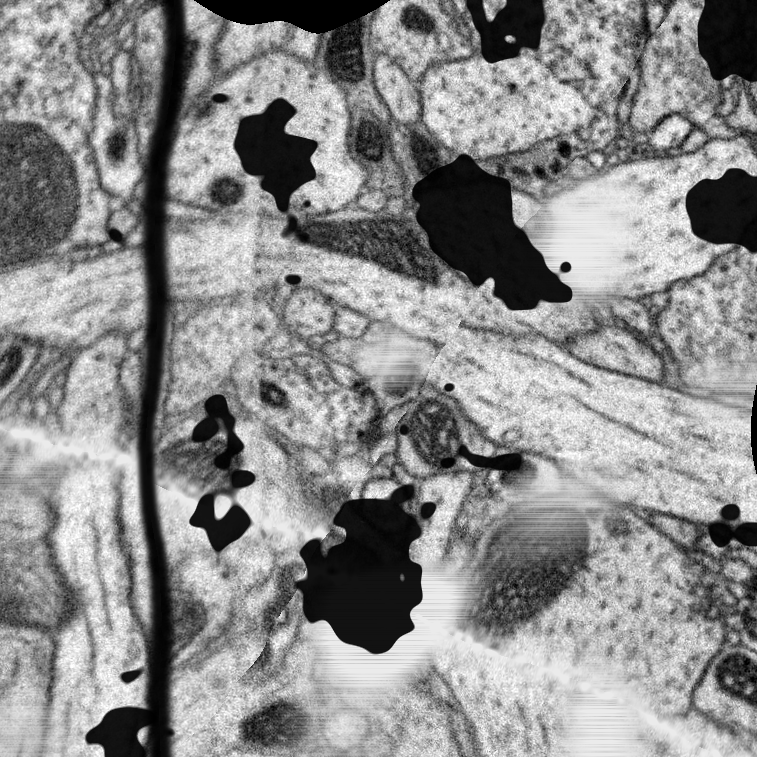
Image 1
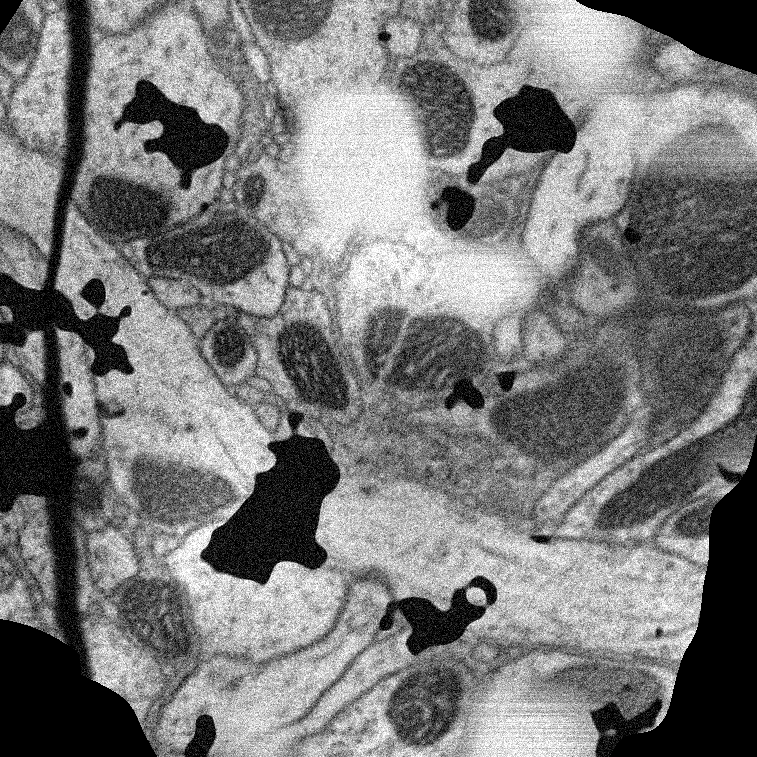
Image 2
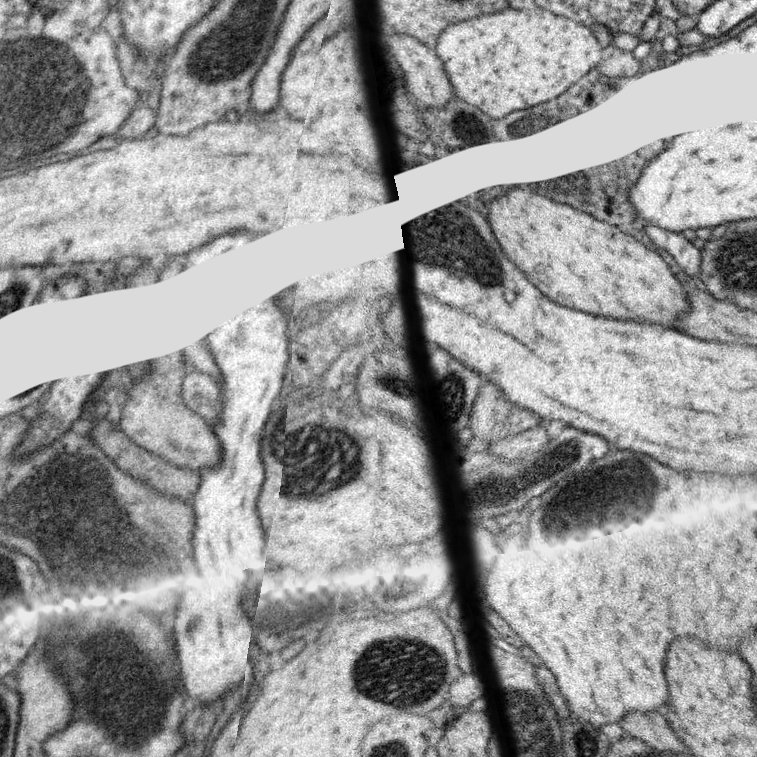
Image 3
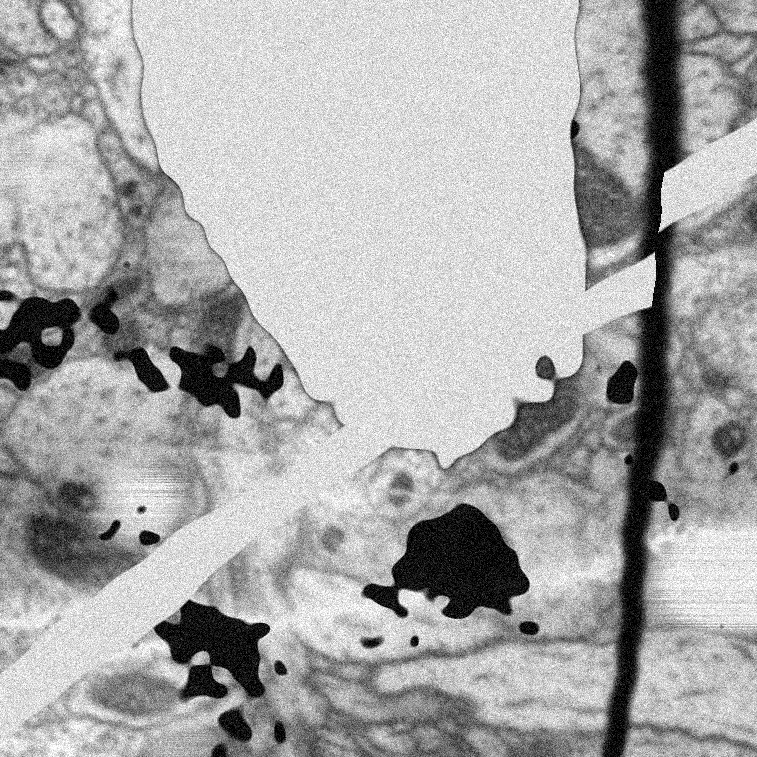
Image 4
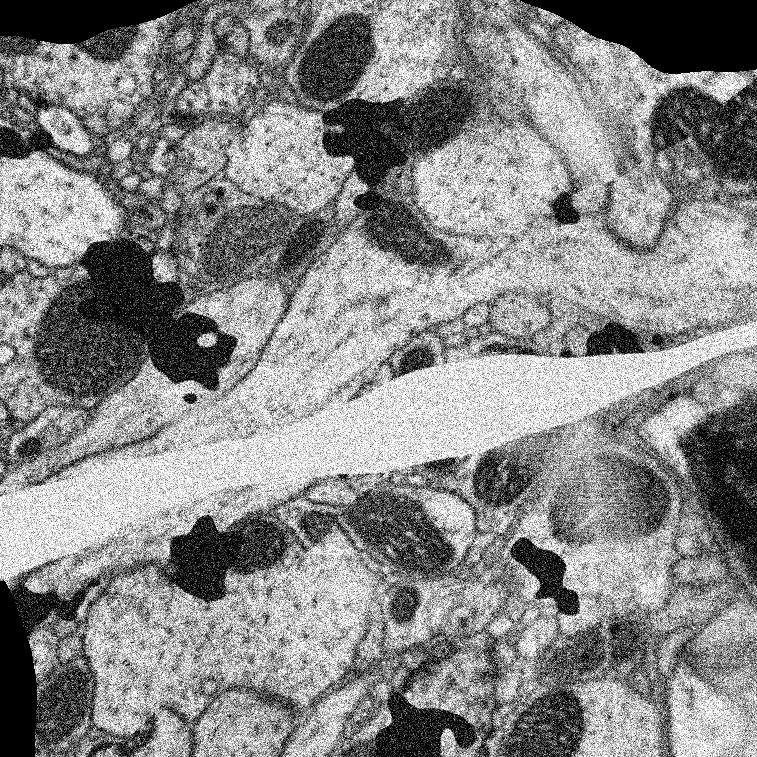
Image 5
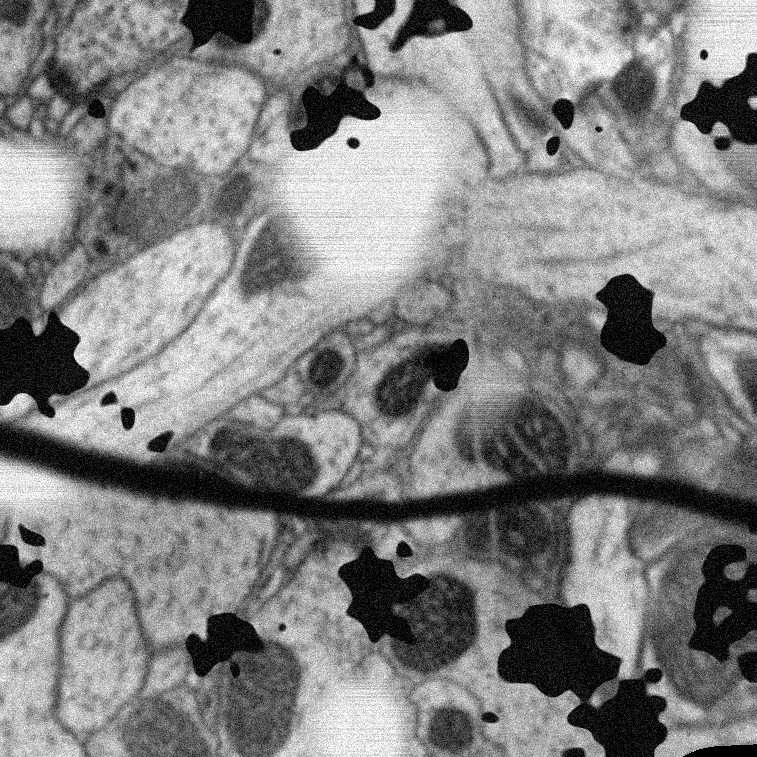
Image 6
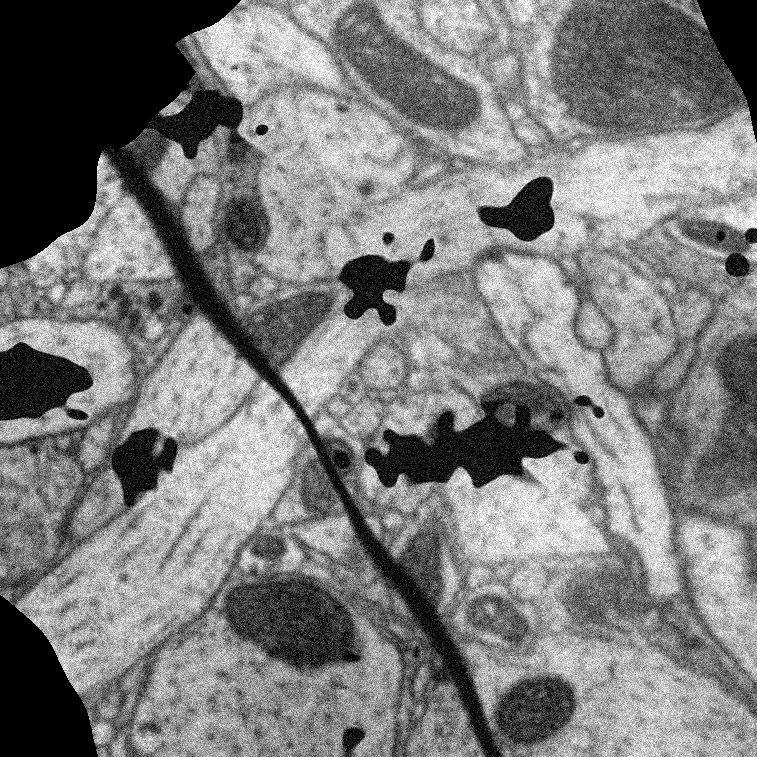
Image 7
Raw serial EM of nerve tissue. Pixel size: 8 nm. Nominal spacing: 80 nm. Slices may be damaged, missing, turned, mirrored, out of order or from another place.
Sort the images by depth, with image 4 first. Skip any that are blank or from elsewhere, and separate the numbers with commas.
4, 1, 7, 3, 6, 2, 5

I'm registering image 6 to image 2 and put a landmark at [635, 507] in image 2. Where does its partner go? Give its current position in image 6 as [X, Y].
[752, 369]

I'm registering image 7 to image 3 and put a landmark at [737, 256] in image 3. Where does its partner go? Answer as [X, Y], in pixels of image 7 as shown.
[48, 465]

